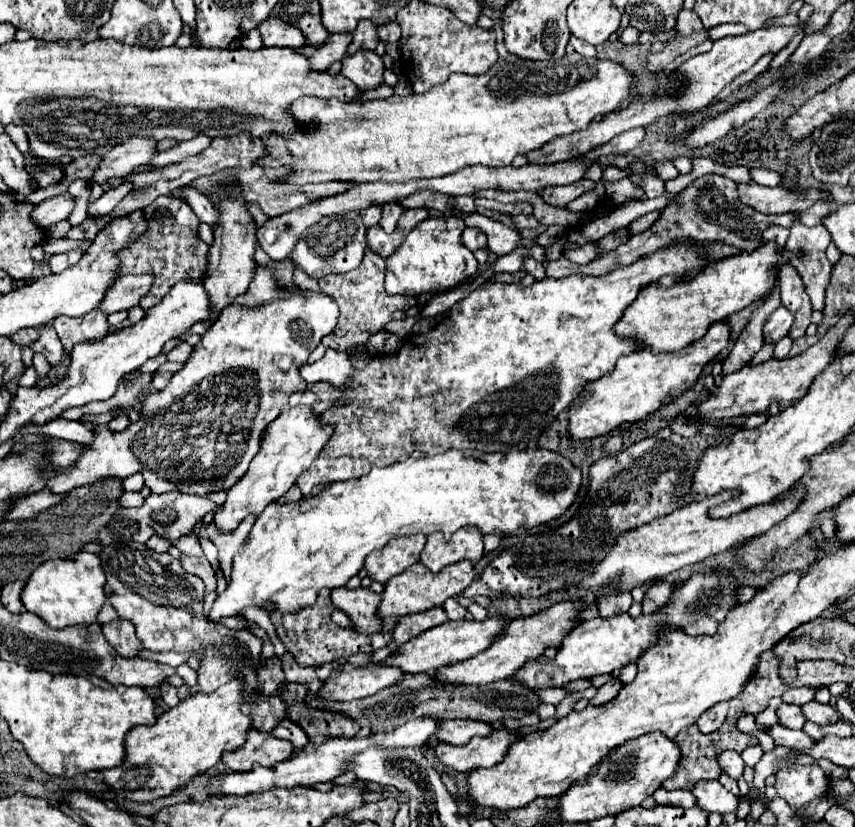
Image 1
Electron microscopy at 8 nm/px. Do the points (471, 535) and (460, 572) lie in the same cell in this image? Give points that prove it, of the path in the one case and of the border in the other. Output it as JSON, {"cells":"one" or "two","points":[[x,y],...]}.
{"cells":"two","points":[[420,562],[432,572],[439,572],[443,567],[466,560],[472,561],[474,564]]}

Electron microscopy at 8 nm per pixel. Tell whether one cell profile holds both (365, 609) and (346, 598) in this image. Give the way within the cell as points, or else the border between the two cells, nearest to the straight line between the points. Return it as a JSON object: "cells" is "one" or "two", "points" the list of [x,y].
{"cells":"one","points":[[357,606]]}

